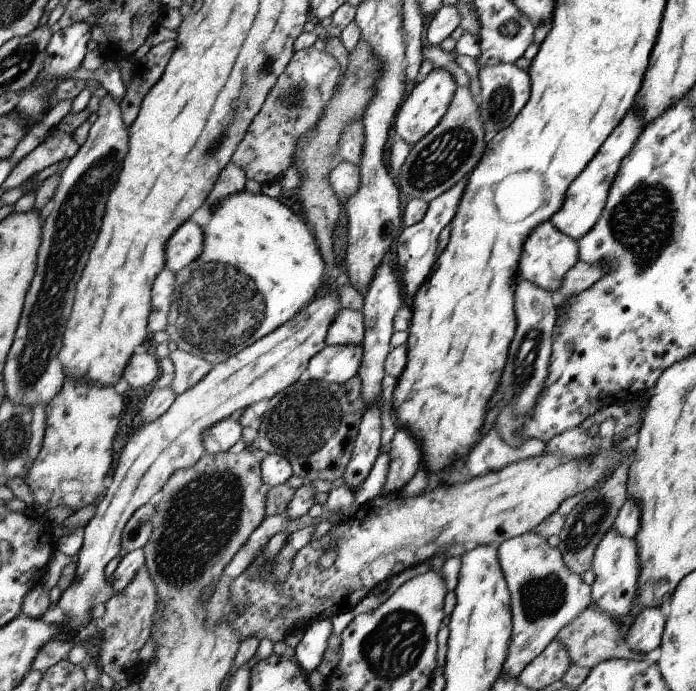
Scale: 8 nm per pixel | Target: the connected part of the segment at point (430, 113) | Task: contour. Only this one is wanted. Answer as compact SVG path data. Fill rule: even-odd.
M439 68L432 69L424 79L415 83L409 97L402 101L402 106L398 108L396 118L393 122L394 132L413 147L421 138L424 138L424 136L440 122L444 114L446 114L456 87L457 84L452 73Z

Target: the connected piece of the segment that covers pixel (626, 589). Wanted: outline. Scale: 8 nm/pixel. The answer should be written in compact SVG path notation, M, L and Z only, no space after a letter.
M612 528L600 541L593 556L591 569L595 579L591 584L593 607L606 613L614 620L620 621L633 608L636 598L639 577L638 547L635 539L626 538Z

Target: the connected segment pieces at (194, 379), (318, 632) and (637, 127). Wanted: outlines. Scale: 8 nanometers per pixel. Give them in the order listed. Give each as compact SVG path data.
M180 349L171 352L169 357L175 368L171 387L176 396L196 386L196 383L200 382L213 367L213 364L202 356L187 353Z
M330 619L314 621L306 630L294 651L294 657L306 673L317 670L332 632Z
M633 106L612 131L612 134L603 142L596 156L588 166L572 181L565 194L561 209L550 217L550 222L561 232L577 241L596 224L607 203L610 187L616 178L622 159L632 150L637 138L643 131L644 124L639 111Z

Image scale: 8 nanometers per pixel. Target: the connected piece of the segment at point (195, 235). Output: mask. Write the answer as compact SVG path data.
M189 219L172 233L166 244L166 269L177 273L203 253L204 233Z

